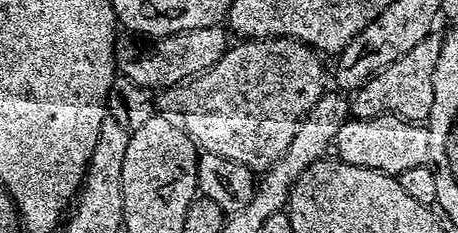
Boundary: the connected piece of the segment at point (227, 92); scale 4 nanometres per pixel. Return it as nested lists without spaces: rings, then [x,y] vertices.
[[[273,36],[269,40],[243,40],[239,45],[228,47],[227,53],[219,59],[213,66],[209,66],[209,70],[205,70],[200,76],[196,76],[194,80],[188,80],[186,84],[176,87],[170,93],[171,100],[175,104],[183,107],[182,127],[186,128],[187,133],[191,135],[192,140],[203,152],[212,152],[218,156],[224,156],[230,160],[241,162],[245,166],[249,166],[253,170],[266,170],[272,164],[278,162],[281,154],[285,154],[285,150],[289,150],[289,142],[293,142],[293,134],[297,134],[297,126],[309,114],[309,110],[313,110],[315,103],[322,98],[325,85],[323,85],[323,64],[320,53],[315,49],[303,44],[300,40],[293,40],[290,36]]]

